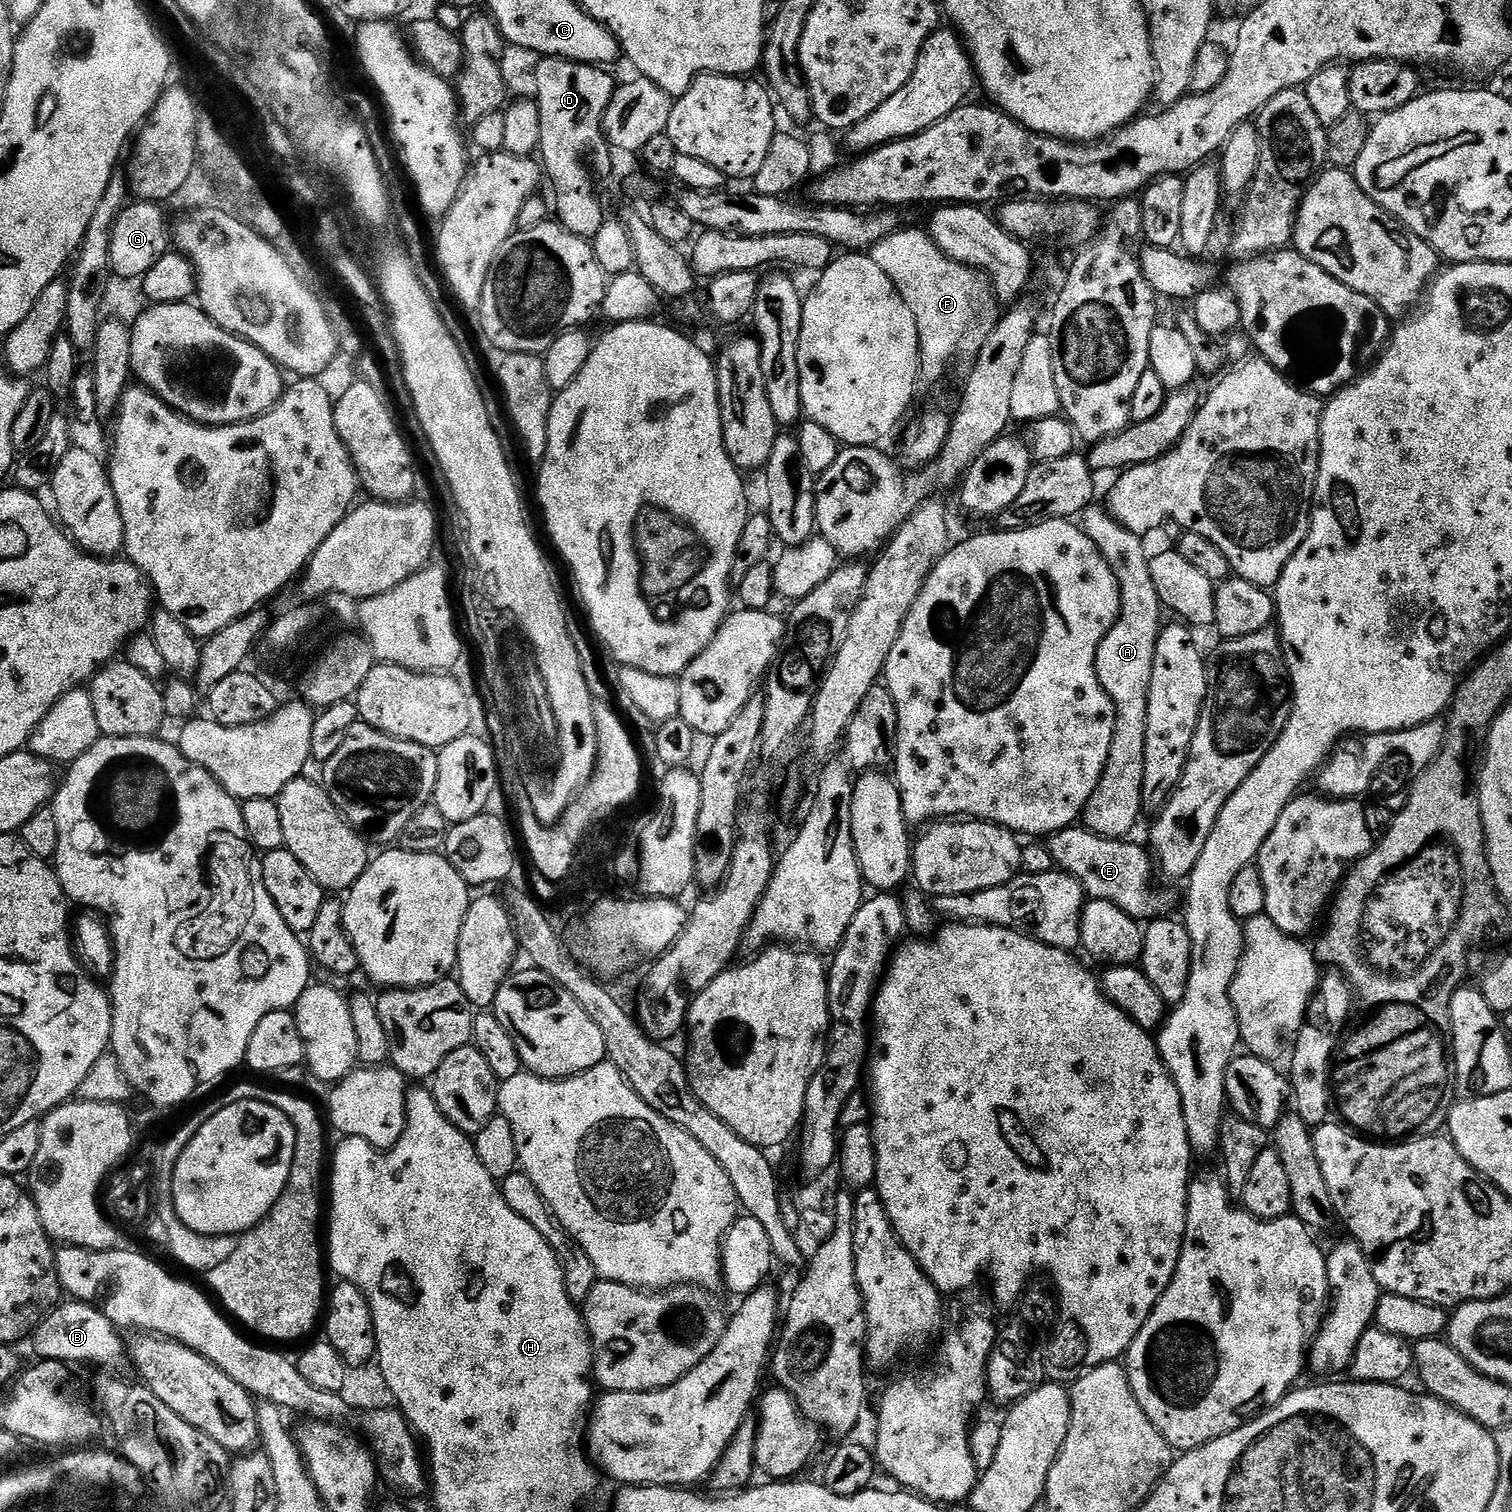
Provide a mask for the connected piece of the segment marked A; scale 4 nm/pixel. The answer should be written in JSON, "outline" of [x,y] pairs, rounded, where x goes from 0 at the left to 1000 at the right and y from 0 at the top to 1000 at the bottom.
{"outline":[[[720,335],[716,339],[716,349],[721,358],[726,361],[729,369],[737,377],[741,388],[741,408],[738,413],[729,422],[725,433],[726,451],[737,464],[738,477],[737,488],[734,488],[734,499],[721,530],[718,530],[716,540],[716,547],[735,556],[744,555],[746,550],[754,542],[755,515],[758,509],[758,470],[761,459],[761,446],[763,430],[769,415],[769,400],[761,382],[760,366],[757,366],[757,358],[743,349],[734,341],[732,335]]]}

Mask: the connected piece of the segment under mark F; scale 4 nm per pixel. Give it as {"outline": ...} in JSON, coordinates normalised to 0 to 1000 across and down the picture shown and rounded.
{"outline":[[[600,149],[596,150],[591,155],[589,155],[586,157],[583,157],[583,160],[581,160],[575,165],[575,171],[578,173],[581,173],[581,177],[583,179],[585,183],[589,184],[589,187],[594,192],[596,198],[599,200],[599,202],[602,205],[602,208],[604,208],[604,213],[606,214],[606,224],[607,226],[607,246],[609,249],[611,249],[614,251],[622,251],[624,249],[624,245],[632,239],[634,235],[640,235],[640,237],[645,236],[646,233],[648,232],[648,229],[651,228],[651,224],[656,220],[656,216],[659,215],[660,211],[659,199],[657,198],[657,191],[655,190],[654,186],[652,185],[651,181],[644,178],[640,177],[638,175],[631,173],[626,168],[623,168],[623,165],[620,165],[620,163],[614,156],[613,153],[609,152],[608,153],[606,151],[600,151]]]}

